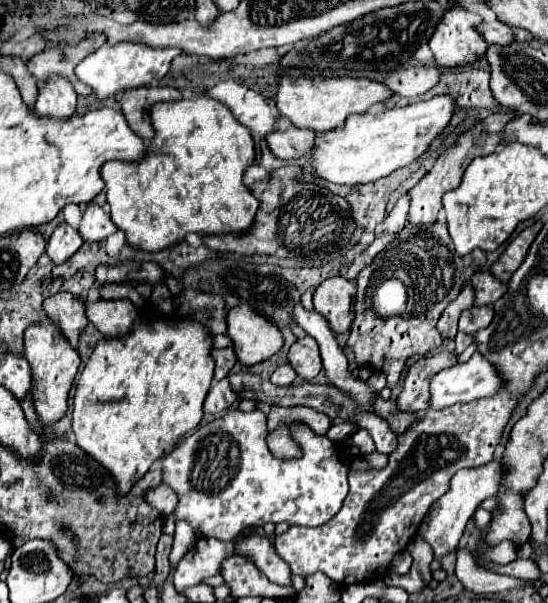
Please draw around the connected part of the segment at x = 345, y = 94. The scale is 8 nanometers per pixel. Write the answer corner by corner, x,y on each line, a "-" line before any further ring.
287,75
281,77
277,89
277,109
283,117
291,119
295,127
307,127
317,133
325,133
327,129
337,129
343,125
345,117
353,113
365,113
371,105
387,101
393,91
379,81
355,79
355,77
339,77
339,79
321,79
321,77
299,77
291,79

